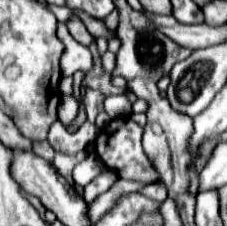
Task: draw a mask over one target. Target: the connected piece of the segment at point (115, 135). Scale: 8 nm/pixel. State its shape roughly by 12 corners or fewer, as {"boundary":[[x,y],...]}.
{"boundary":[[115,118],[95,152],[119,178],[155,184],[161,176],[141,148],[143,128]]}

